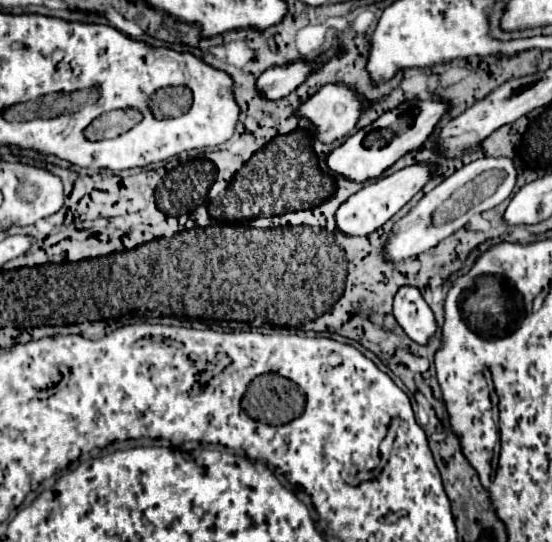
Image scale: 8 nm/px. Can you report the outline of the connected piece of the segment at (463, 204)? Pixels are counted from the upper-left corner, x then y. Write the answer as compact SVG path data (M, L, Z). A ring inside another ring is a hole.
M482 157L464 165L462 169L446 177L430 193L426 193L420 203L402 221L394 225L384 255L390 261L402 261L420 255L422 251L440 243L444 237L452 235L456 229L464 227L472 215L492 209L504 199L508 199L516 185L516 177L518 169L514 165L514 159L508 157Z

